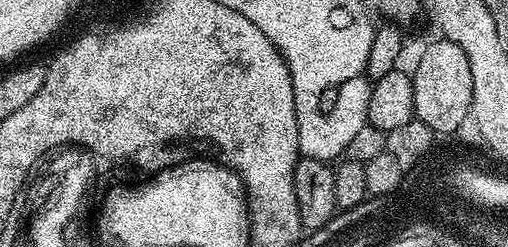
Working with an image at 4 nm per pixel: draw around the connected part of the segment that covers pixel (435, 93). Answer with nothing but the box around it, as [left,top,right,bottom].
[412,37,473,135]

